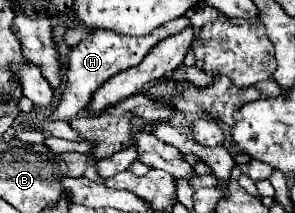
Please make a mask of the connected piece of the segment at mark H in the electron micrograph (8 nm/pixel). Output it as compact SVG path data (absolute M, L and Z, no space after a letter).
M180 17L180 19L174 19L172 23L166 23L164 27L158 27L156 31L152 31L152 35L144 35L144 37L128 37L128 35L116 35L114 31L104 31L104 29L98 29L94 31L88 39L84 39L78 47L74 47L70 53L68 53L68 71L66 71L66 87L64 87L64 93L62 93L62 101L60 105L52 111L52 117L50 119L62 119L62 121L70 121L74 119L76 115L80 115L92 93L106 81L110 79L112 75L116 75L118 71L124 71L124 69L130 69L134 65L138 65L146 55L148 51L164 41L166 37L172 37L184 29L192 27L190 25L190 19L188 17Z

